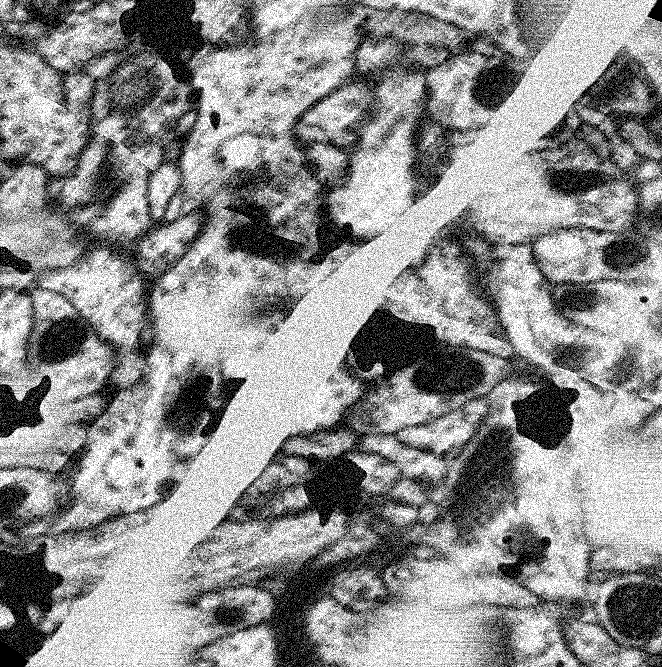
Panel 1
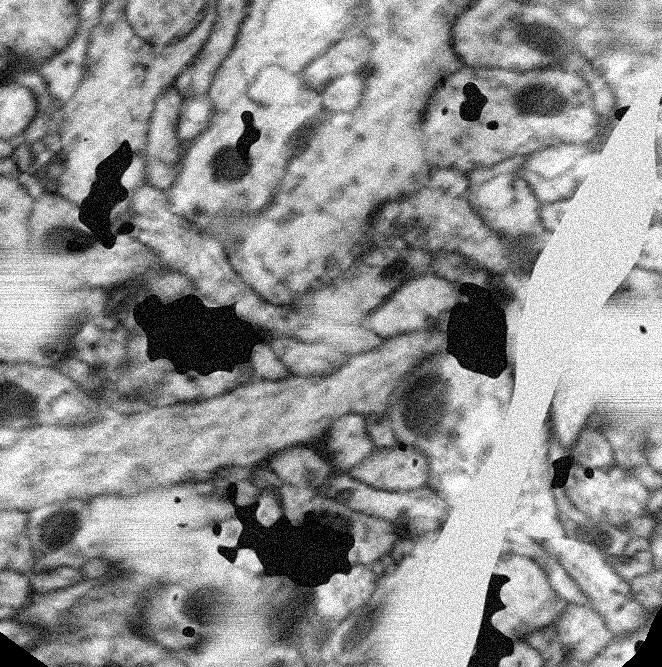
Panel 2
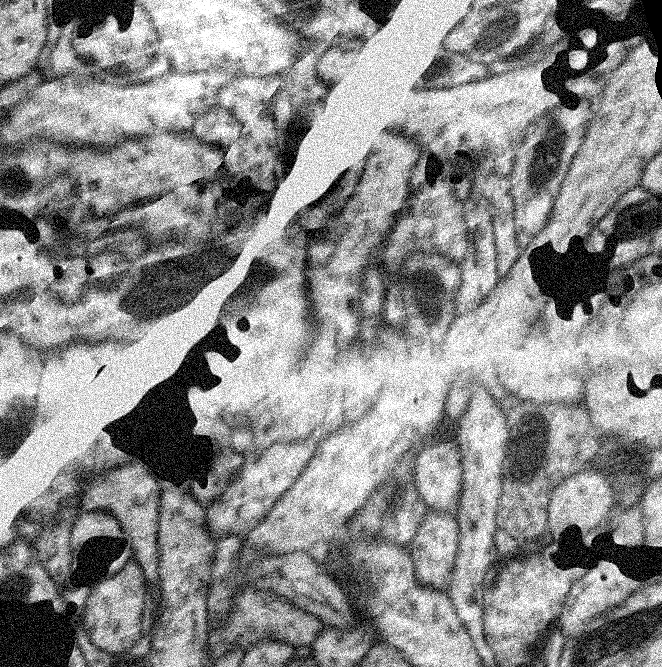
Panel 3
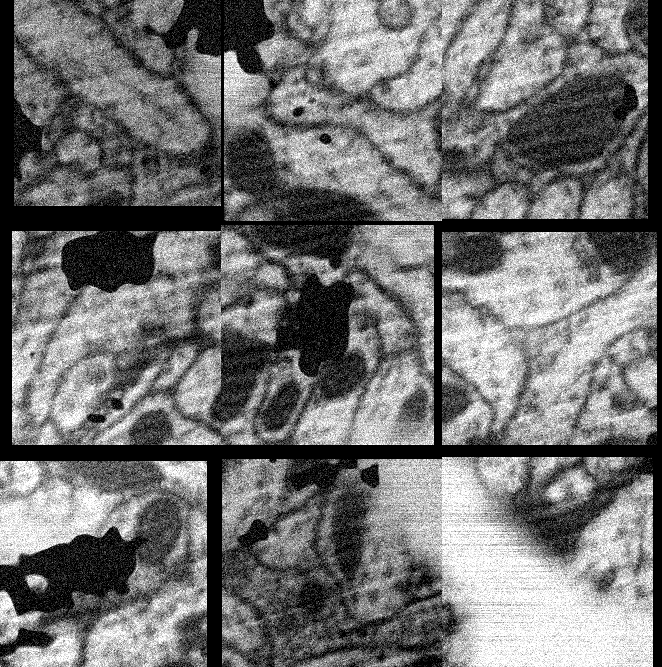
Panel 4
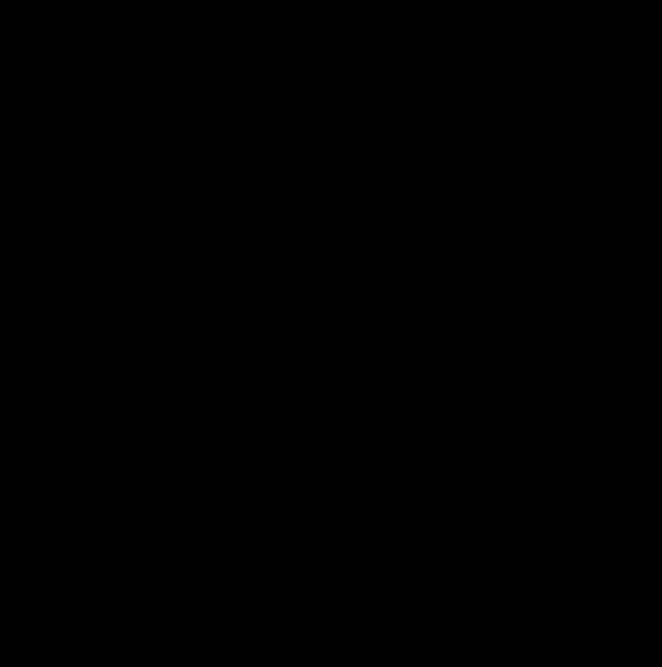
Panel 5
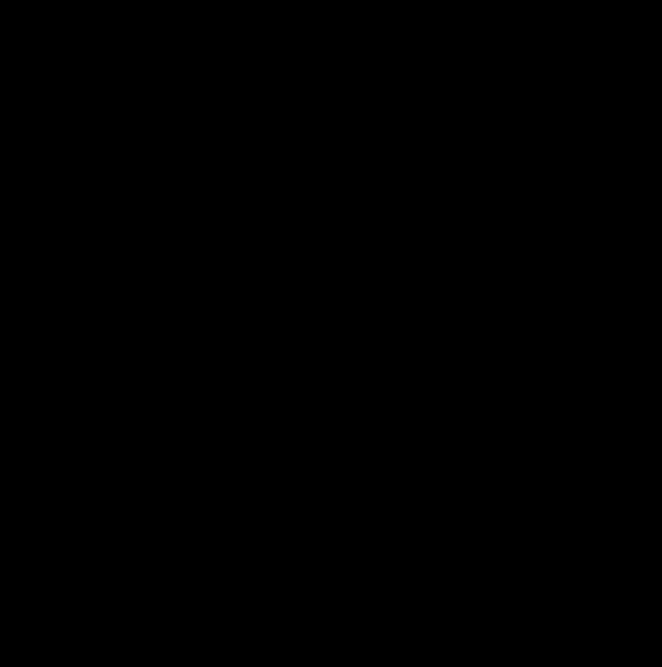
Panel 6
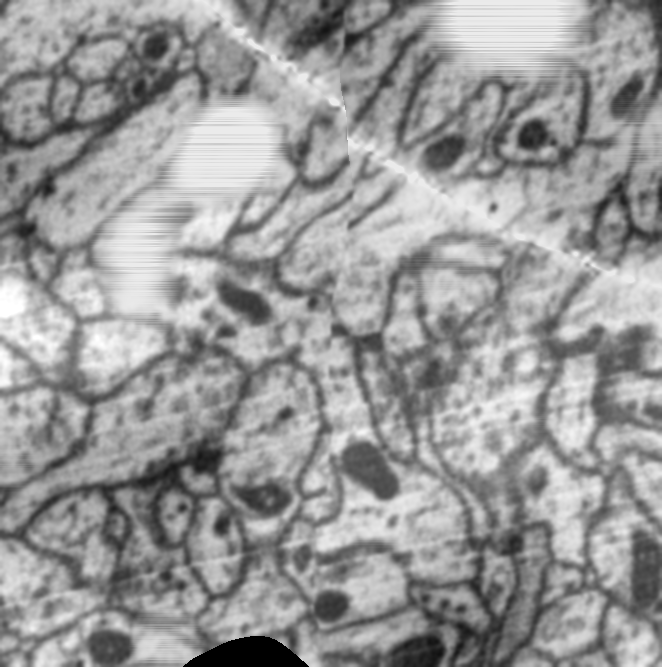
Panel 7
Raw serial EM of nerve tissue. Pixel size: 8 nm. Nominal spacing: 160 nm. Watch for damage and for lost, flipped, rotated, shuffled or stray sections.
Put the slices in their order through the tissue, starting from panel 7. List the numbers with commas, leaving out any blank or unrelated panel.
7, 4, 1, 2, 3

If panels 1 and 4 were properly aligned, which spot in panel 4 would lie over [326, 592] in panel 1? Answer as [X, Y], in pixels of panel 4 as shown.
[568, 530]

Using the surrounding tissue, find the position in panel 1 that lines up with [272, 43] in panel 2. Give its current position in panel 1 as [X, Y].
[247, 115]

